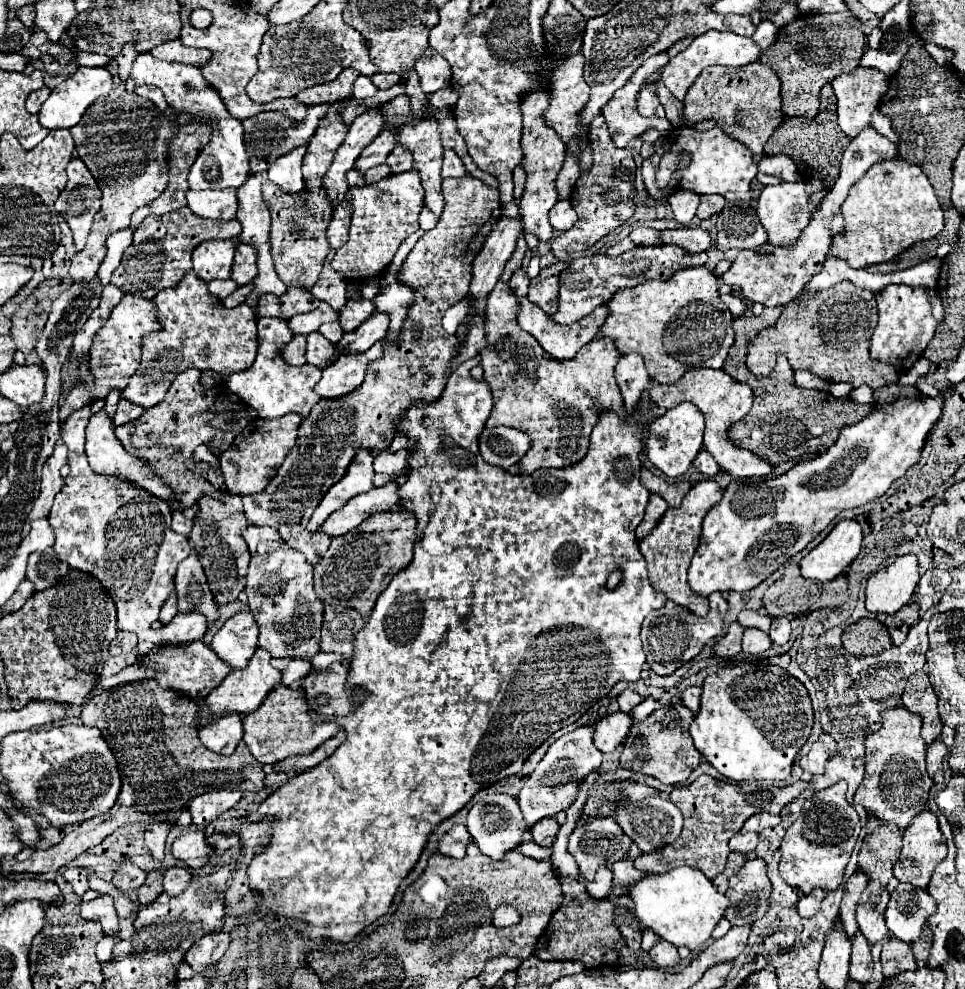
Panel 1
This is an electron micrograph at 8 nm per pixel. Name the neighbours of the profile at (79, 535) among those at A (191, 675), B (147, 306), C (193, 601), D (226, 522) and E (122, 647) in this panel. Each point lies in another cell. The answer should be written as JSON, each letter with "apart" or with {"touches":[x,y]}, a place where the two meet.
{"A":{"touches":[170,644]},"B":{"touches":[70,415]},"C":{"touches":[197,611]},"D":{"touches":[190,543]},"E":{"touches":[131,633]}}

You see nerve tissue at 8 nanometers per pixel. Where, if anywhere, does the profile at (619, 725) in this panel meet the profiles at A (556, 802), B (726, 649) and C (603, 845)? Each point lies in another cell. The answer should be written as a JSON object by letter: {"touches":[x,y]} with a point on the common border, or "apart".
{"A":{"touches":[592,741]},"B":"apart","C":"apart"}

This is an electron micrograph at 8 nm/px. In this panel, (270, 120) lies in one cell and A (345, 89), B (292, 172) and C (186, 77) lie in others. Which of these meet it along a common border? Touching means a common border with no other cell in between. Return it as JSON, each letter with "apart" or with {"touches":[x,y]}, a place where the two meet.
{"A":{"touches":[319,104]},"B":{"touches":[285,153]},"C":{"touches":[245,147]}}

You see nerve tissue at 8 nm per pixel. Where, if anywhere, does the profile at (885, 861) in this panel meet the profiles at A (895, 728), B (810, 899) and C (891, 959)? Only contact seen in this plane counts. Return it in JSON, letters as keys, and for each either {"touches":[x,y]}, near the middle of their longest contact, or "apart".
{"A":{"touches":[885,821]},"B":"apart","C":"apart"}

